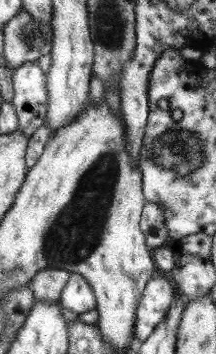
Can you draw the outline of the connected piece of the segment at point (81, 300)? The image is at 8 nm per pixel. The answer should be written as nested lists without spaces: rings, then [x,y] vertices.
[[[76,273],[69,274],[68,283],[60,291],[57,302],[74,314],[82,314],[95,308],[95,298],[90,285]]]

